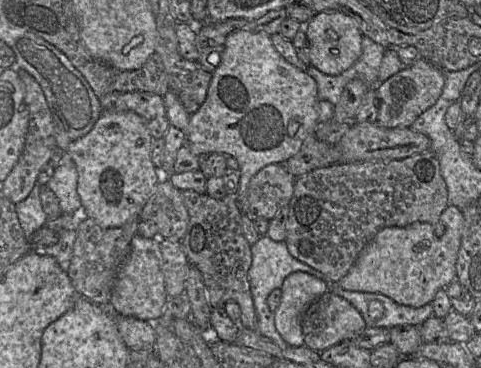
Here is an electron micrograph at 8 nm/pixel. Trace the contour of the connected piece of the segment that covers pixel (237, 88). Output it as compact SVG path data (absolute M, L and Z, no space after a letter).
M237 30L230 33L227 37L226 47L222 55L222 60L217 69L213 72L213 77L209 85L206 100L195 113L191 114L186 144L190 148L190 151L196 156L221 153L225 156L233 156L237 159L239 164L240 183L235 198L240 208L240 212L246 214L248 213L247 190L251 178L266 165L273 163L283 164L289 158L294 156L300 150L304 140L308 136L314 134L317 122L318 95L317 85L314 79L305 72L290 64L279 54L272 43L271 35L267 34L266 32Z

